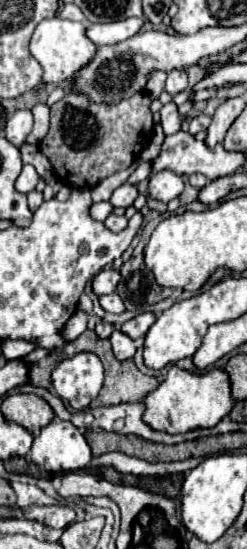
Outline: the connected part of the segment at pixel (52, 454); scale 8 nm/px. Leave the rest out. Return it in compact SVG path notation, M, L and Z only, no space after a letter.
M55 419L33 439L29 459L49 473L81 471L91 463L91 447L71 421Z

